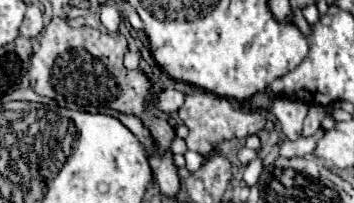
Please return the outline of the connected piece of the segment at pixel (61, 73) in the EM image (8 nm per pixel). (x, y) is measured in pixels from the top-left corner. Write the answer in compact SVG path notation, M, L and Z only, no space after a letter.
M50 21L48 27L44 29L42 39L40 39L40 51L36 51L32 55L32 61L30 61L30 69L28 69L30 87L38 95L48 97L48 99L56 99L56 95L62 95L64 101L66 101L66 107L76 109L76 111L108 107L108 109L114 109L114 111L120 111L120 113L126 113L126 115L140 117L142 123L150 131L150 139L154 141L158 155L164 155L166 151L170 151L170 143L176 139L176 133L174 133L174 129L172 129L172 125L168 121L156 119L156 117L152 117L152 115L148 115L144 111L144 103L150 97L152 83L140 71L128 71L124 67L122 59L124 59L126 51L128 51L128 43L120 33L116 33L112 37L112 35L104 35L104 33L92 29L92 27L72 29L66 21Z

